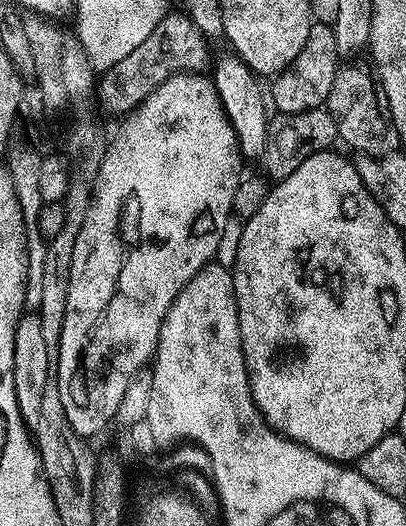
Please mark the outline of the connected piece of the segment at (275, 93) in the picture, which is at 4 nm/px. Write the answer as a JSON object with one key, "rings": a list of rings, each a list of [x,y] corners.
{"rings":[[[313,23],[310,35],[306,37],[306,46],[286,70],[282,70],[271,81],[270,104],[277,113],[298,114],[302,110],[314,110],[328,103],[330,86],[334,86],[336,69],[341,67],[342,57],[334,42],[334,30],[330,24]]]}

